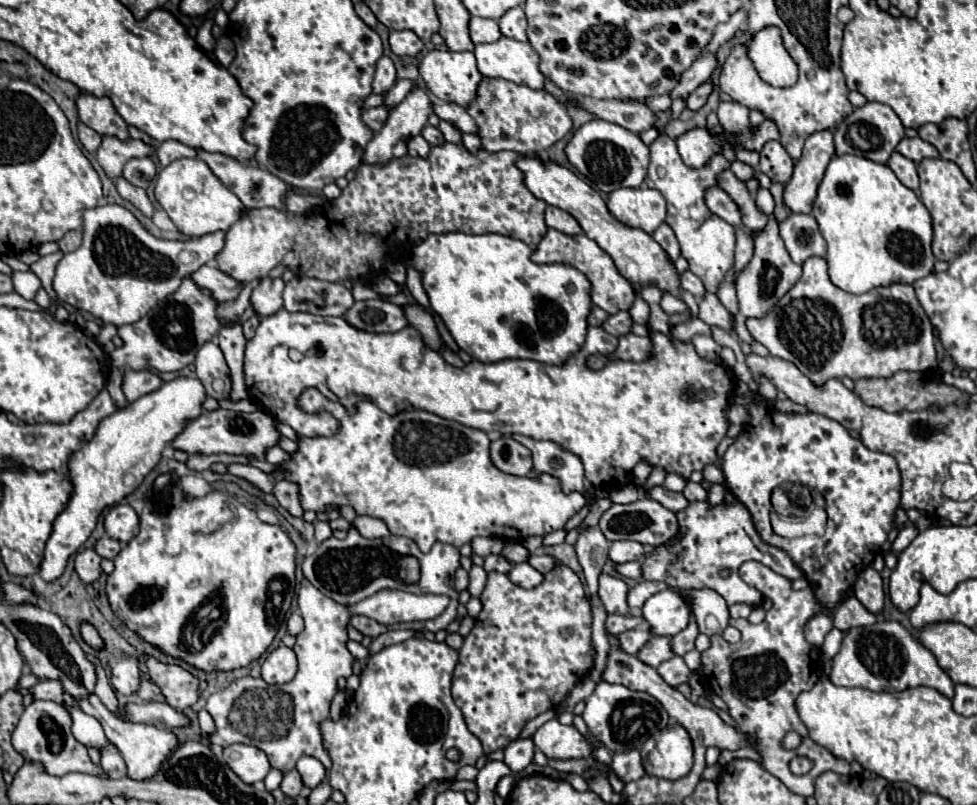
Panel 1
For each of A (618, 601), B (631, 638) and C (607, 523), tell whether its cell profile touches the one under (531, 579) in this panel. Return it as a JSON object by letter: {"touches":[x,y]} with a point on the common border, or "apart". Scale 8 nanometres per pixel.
{"A":"apart","B":"apart","C":"apart"}

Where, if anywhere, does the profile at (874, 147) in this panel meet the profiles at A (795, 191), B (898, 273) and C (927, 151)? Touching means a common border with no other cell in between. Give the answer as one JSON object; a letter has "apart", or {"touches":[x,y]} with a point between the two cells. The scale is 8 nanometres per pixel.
{"A":{"touches":[834,141]},"B":{"touches":[861,156]},"C":{"touches":[898,143]}}

